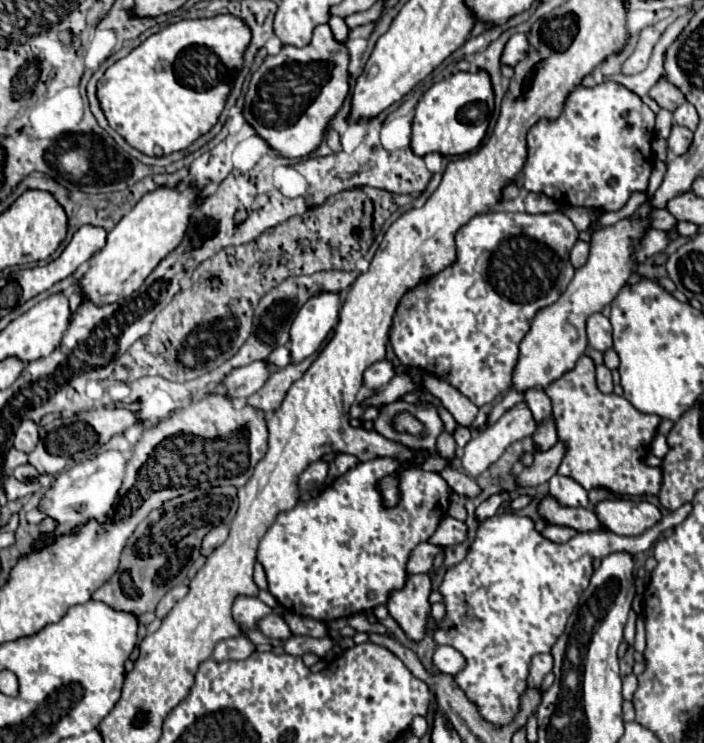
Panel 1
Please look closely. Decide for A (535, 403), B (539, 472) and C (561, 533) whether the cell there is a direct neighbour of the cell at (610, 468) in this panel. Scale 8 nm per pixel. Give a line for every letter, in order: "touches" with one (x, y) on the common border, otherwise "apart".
A: touches (550, 400)
B: touches (561, 456)
C: apart

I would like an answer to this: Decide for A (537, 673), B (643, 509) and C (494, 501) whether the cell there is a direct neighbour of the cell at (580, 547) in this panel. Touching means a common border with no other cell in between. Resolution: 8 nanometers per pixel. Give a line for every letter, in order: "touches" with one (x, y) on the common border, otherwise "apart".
A: touches (530, 665)
B: touches (632, 535)
C: touches (490, 517)

